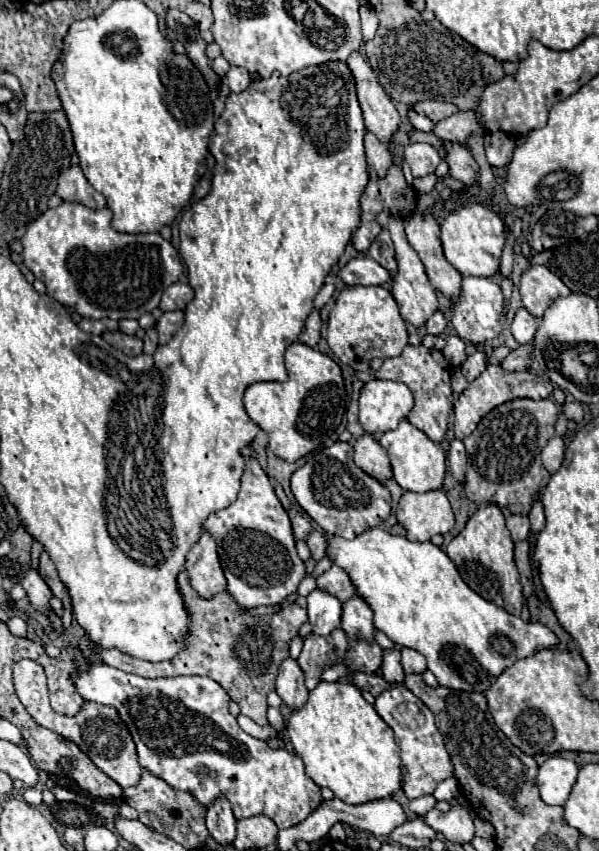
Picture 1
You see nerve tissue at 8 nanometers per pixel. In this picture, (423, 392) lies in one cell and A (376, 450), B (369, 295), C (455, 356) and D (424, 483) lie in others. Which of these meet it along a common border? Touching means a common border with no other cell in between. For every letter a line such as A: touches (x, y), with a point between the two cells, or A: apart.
A: apart
B: touches (397, 354)
C: touches (446, 359)
D: touches (422, 431)

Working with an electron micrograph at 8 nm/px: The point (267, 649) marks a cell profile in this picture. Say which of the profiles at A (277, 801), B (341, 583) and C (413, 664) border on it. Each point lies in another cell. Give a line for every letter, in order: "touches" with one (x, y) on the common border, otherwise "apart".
A: touches (171, 676)
B: apart
C: apart

